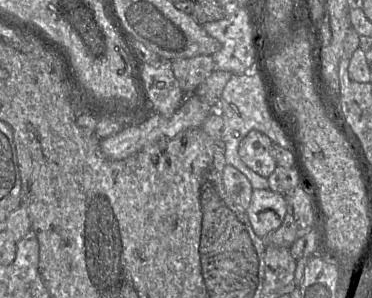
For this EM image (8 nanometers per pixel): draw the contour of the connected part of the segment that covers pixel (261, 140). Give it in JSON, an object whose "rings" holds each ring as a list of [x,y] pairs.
{"rings":[[[251,130],[238,147],[241,161],[258,175],[268,178],[277,167],[273,142],[265,134]]]}

